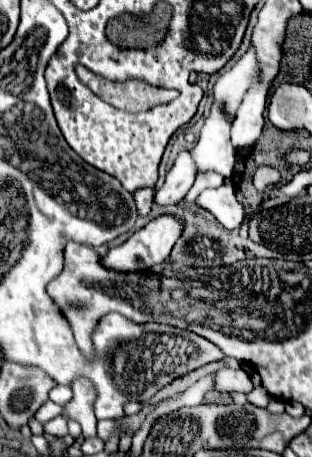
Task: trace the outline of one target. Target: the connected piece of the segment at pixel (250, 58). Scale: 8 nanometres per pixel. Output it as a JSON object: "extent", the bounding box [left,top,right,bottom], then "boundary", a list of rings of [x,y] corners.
{"extent":[214,45,262,121],"boundary":[[[250,45],[248,51],[236,61],[236,65],[230,71],[226,71],[224,75],[220,75],[218,81],[214,83],[214,100],[224,106],[224,113],[226,113],[226,117],[230,117],[230,121],[236,117],[238,105],[242,103],[246,89],[250,89],[250,85],[256,85],[260,75],[262,73],[258,67],[258,57],[254,53],[254,45]]]}

